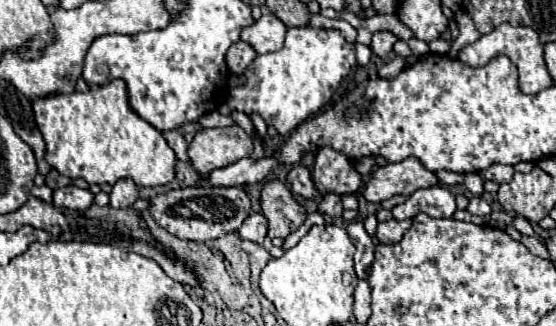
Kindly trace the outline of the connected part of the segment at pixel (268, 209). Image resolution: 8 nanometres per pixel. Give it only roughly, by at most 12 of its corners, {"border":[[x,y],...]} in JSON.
{"border":[[280,181],[262,187],[268,237],[286,239],[306,211]]}

